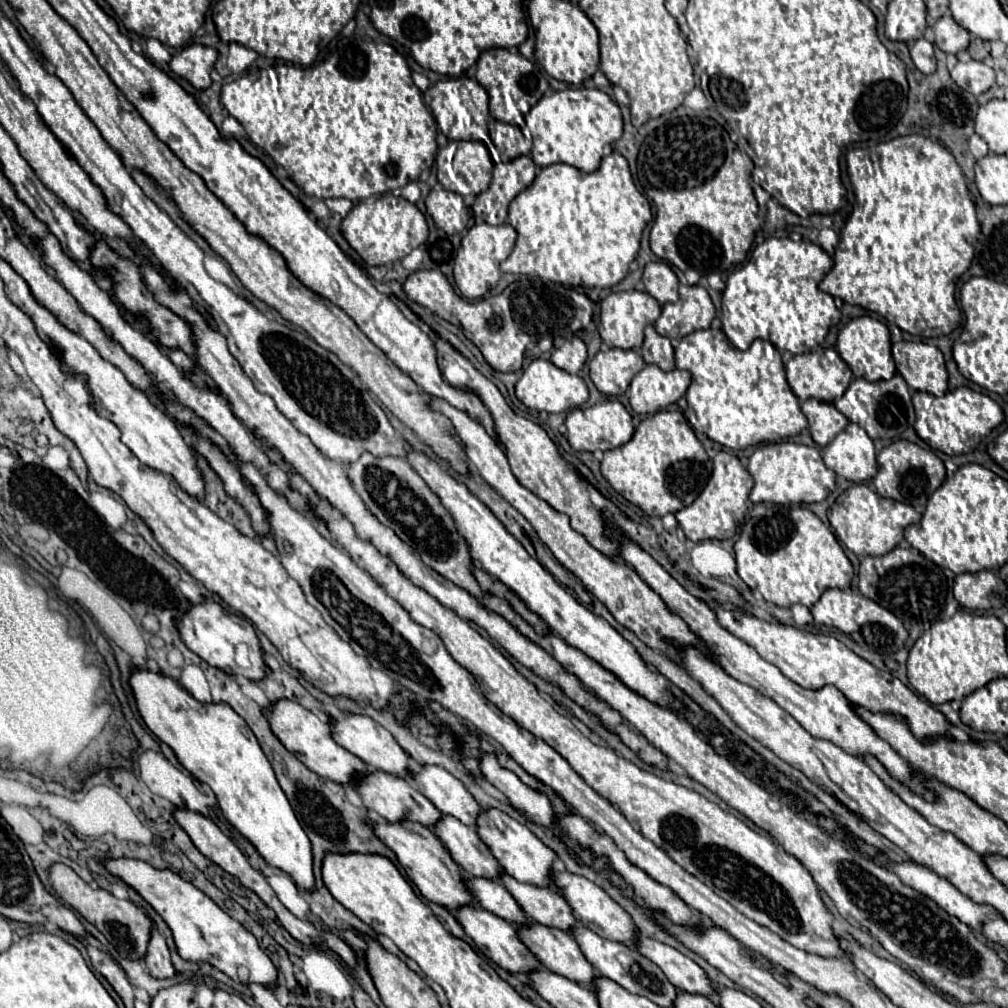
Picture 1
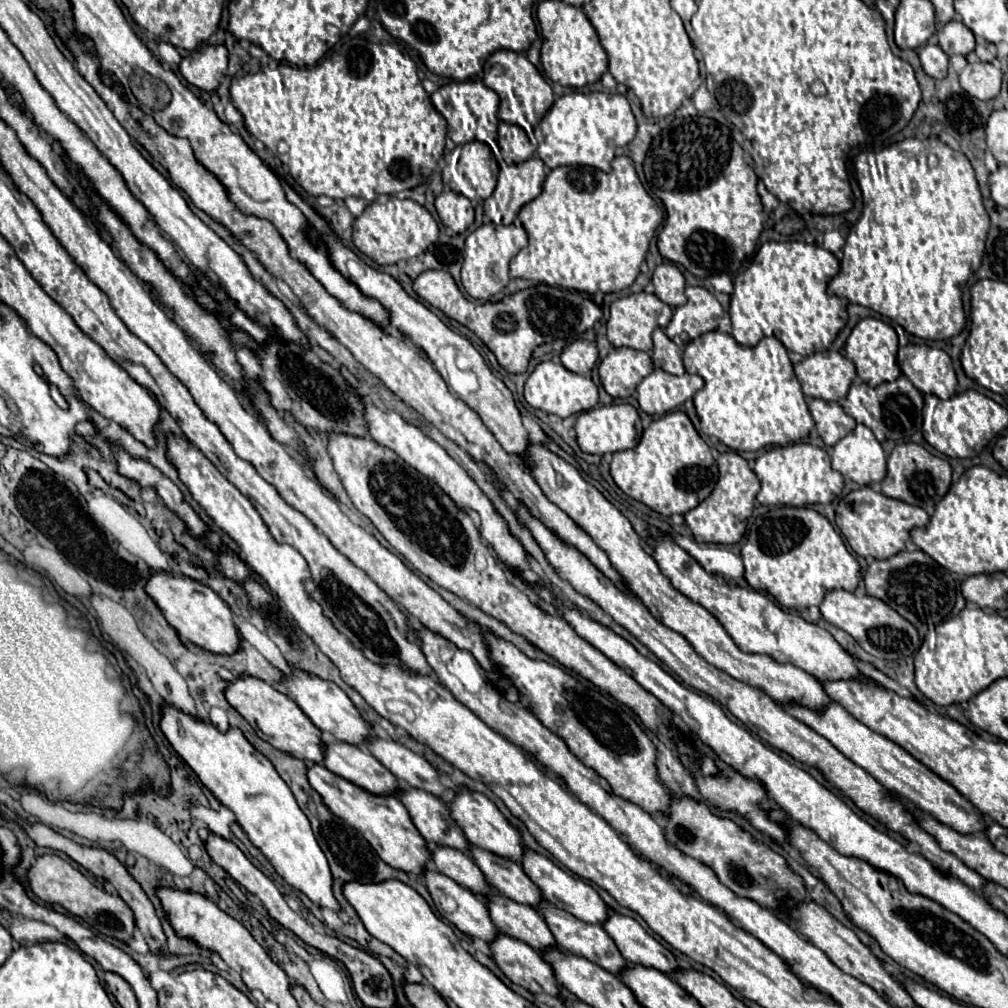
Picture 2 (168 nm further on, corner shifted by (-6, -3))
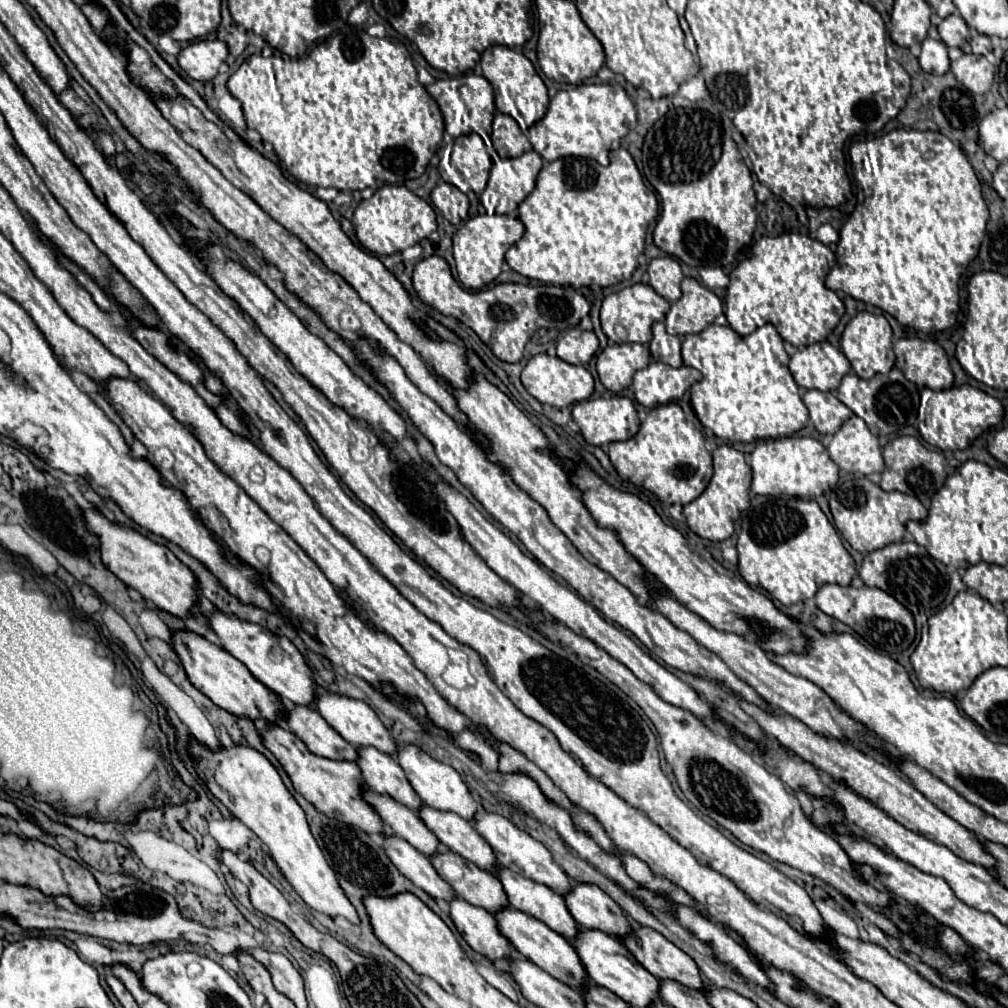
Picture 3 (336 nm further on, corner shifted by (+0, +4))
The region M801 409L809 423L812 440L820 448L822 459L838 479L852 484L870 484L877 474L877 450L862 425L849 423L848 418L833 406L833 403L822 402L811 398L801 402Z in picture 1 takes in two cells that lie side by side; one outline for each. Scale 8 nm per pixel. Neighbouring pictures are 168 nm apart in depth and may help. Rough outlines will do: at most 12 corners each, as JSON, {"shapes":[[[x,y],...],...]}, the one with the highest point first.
{"shapes":[[[801,402],[810,436],[819,448],[849,423],[833,403]],[[848,423],[822,459],[838,479],[870,484],[877,450]]]}

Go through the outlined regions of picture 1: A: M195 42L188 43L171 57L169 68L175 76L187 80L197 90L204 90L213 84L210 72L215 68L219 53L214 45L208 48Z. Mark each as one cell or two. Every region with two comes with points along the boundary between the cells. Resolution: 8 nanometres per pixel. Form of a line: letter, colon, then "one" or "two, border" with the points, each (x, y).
A: one

